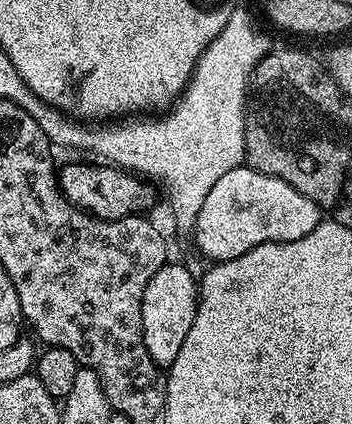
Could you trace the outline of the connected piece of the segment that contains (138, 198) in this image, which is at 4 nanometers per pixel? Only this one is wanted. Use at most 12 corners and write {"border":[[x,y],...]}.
{"border":[[102,162],[59,169],[60,190],[92,217],[145,213],[156,189]]}

